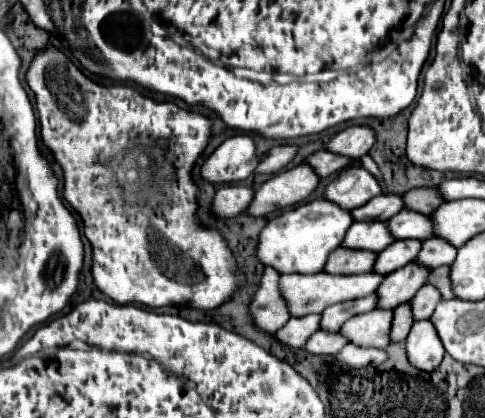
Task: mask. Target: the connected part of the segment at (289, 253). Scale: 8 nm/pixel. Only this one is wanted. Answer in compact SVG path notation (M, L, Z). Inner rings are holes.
M325 198L301 204L269 220L269 224L261 230L257 242L257 258L261 260L261 264L275 268L279 274L321 272L329 252L333 252L341 244L351 224L351 214Z

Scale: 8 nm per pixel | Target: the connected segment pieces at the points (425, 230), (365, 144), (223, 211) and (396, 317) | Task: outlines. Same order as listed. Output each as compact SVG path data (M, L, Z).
M401 210L397 212L397 216L387 220L387 228L391 232L391 236L395 240L407 240L407 238L415 238L415 240L427 240L433 236L433 222L429 216L417 214L417 212L409 212L409 210Z
M349 126L337 132L325 146L325 150L333 154L341 154L347 158L361 158L373 146L373 130L367 126Z
M237 184L221 186L211 202L211 214L215 218L233 218L245 212L245 208L253 198L253 192L255 190L249 186L237 186Z
M401 304L399 308L393 310L393 328L391 328L391 342L403 342L409 334L413 326L413 318L411 318L411 308L409 304Z

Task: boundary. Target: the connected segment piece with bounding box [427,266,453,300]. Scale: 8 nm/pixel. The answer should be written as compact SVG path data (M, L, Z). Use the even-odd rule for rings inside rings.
M441 266L441 268L437 268L437 270L431 270L431 274L429 274L429 280L427 280L427 282L439 288L439 292L441 292L443 300L453 298L451 282L449 282L449 268L447 268L447 266Z

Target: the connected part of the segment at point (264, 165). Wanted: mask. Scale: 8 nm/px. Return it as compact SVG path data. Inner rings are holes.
M273 146L267 154L261 156L255 174L277 174L293 160L295 152L297 152L295 146Z

